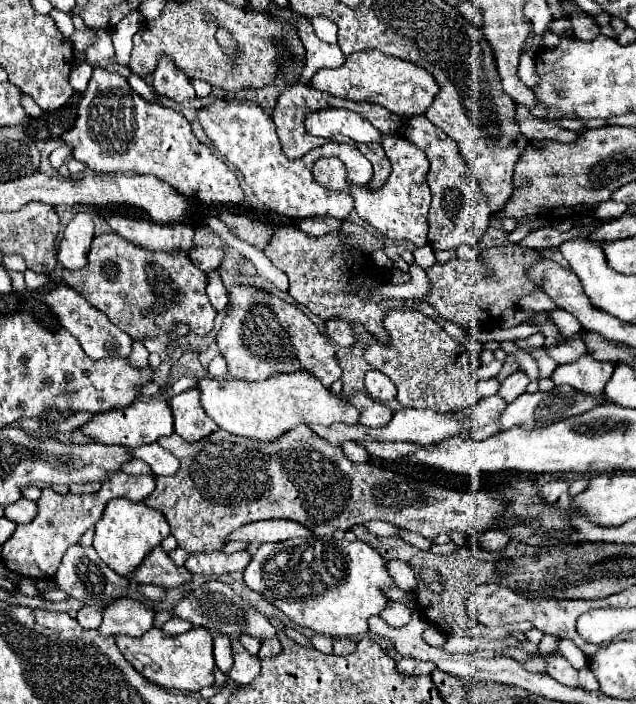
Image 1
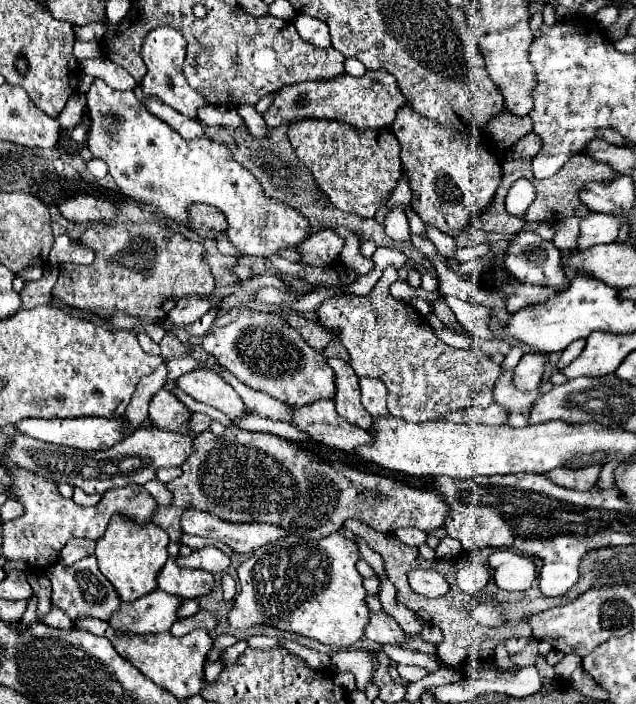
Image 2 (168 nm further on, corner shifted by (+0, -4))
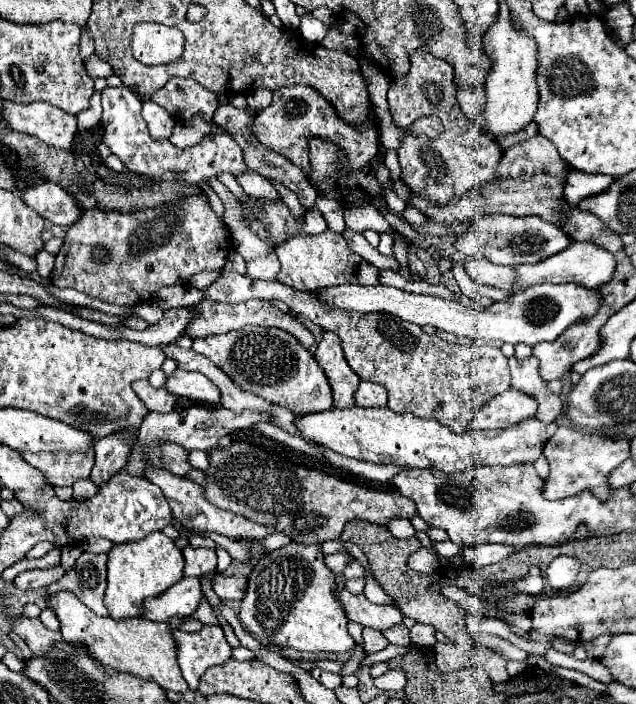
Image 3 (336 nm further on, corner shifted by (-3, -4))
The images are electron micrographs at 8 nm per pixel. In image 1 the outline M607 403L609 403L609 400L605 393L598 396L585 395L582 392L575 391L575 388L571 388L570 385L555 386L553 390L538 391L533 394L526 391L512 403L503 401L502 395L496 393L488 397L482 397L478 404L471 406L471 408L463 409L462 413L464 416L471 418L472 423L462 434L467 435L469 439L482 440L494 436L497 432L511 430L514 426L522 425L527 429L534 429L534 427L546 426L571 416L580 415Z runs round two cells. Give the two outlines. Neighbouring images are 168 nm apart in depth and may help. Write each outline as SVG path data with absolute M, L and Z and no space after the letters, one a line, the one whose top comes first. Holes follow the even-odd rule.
M570 385L555 386L553 390L538 391L533 394L526 391L518 396L514 402L508 403L507 408L500 413L501 431L511 430L512 427L520 425L527 427L527 429L534 429L534 427L541 427L541 425L546 426L588 412L607 403L609 403L609 400L605 393L598 396L585 395L582 392L575 391L575 388L571 388Z
M496 393L482 397L478 404L463 409L464 416L471 418L472 423L463 431L469 439L482 440L494 436L501 431L500 413L507 408L508 403L503 401L502 395Z

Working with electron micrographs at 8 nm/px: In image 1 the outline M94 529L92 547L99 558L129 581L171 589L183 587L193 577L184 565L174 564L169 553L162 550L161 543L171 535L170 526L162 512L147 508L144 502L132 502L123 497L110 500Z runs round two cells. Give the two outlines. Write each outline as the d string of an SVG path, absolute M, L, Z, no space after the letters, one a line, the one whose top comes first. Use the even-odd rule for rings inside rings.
M123 497L108 502L94 529L92 547L99 558L116 574L127 579L140 567L145 557L171 535L170 526L162 512L147 508L144 502L132 502Z
M156 546L150 555L145 557L140 567L129 577L129 581L171 589L183 587L192 577L192 572L188 571L184 565L174 564L169 553L164 552L161 546Z

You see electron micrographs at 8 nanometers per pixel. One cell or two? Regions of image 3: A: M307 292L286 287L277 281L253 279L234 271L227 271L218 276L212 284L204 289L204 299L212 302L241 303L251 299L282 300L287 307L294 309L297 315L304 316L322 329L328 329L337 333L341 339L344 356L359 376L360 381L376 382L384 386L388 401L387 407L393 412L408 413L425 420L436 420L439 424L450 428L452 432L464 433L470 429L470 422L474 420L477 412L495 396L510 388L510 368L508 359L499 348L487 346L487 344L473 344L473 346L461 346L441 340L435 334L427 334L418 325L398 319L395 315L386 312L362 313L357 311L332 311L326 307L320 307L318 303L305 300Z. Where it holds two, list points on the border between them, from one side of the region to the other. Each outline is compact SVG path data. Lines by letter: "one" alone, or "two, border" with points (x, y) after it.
A: one

